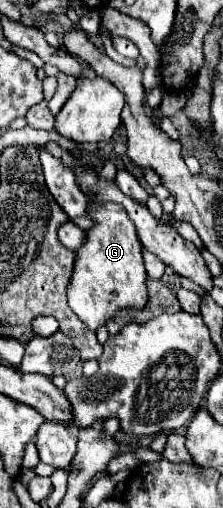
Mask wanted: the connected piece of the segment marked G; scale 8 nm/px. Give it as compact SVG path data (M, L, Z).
M90 204L88 216L96 226L86 232L86 244L76 252L78 262L68 288L68 304L76 316L96 332L118 312L142 310L148 304L148 274L144 270L142 244L136 236L136 228L120 204Z

